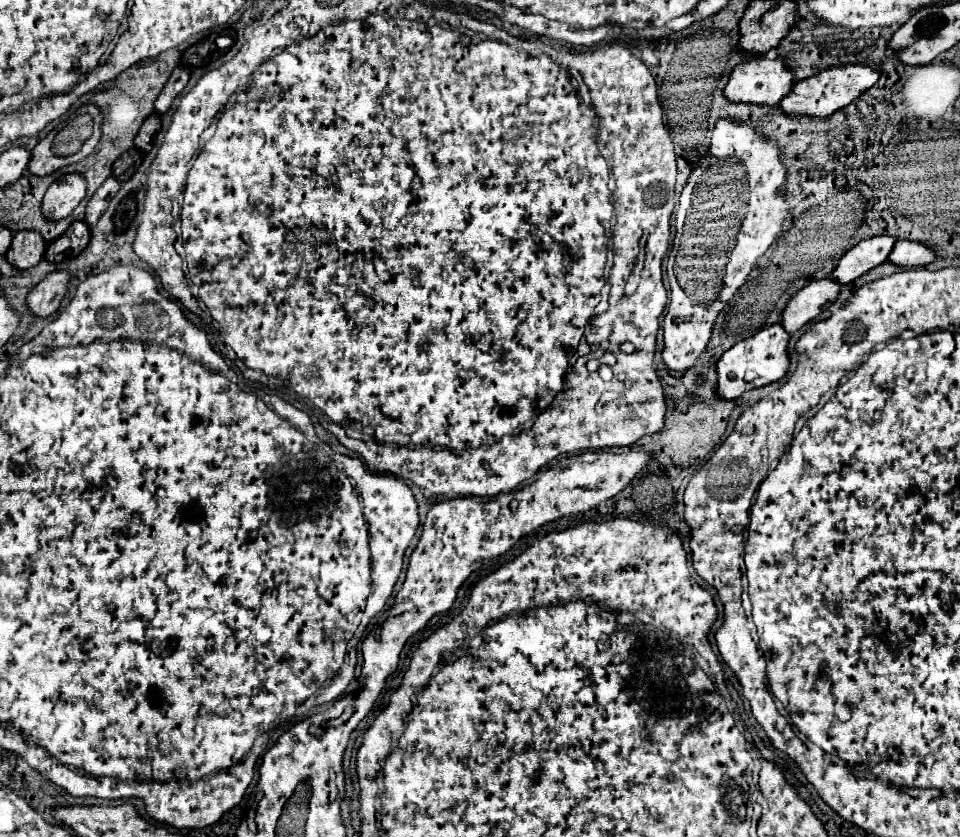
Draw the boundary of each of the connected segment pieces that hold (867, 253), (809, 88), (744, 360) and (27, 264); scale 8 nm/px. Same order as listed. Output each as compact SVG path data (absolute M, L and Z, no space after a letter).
M882 234L882 236L874 236L874 238L858 242L854 248L850 248L850 252L846 252L840 258L832 276L842 284L848 284L848 282L856 280L858 276L862 276L868 270L876 268L878 264L886 262L888 254L892 252L892 248L896 244L896 240L898 238L894 238L894 236Z
M846 64L846 66L830 66L822 72L798 80L790 94L780 102L780 108L786 114L808 114L818 118L828 118L836 110L848 106L852 100L856 100L862 92L866 92L870 86L874 86L880 78L880 70L870 64Z
M776 322L772 326L758 330L754 336L740 340L730 350L726 350L718 360L718 394L730 400L730 398L742 396L752 388L766 386L780 380L790 368L788 340L790 340L790 334L784 330L780 322Z
M20 230L14 234L10 250L6 252L8 262L16 268L32 268L36 266L46 252L46 242L36 230Z

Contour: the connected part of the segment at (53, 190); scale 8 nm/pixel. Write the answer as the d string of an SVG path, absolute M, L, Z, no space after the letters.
M68 172L62 182L52 182L48 188L44 202L42 202L42 212L46 218L60 220L66 218L86 196L86 178L80 172Z

